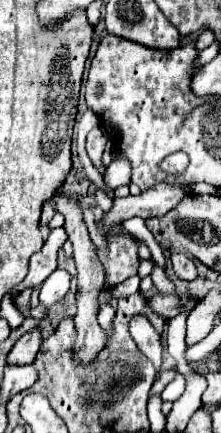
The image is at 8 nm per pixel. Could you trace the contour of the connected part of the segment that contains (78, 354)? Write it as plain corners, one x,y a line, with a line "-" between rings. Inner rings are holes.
61,189
55,195
55,209
65,217
65,231
69,235
69,241
73,243
73,259
77,263
77,315
75,315
75,329
77,329
77,339
73,343
73,357
75,361
79,361
81,365
91,363
99,351
105,347
105,333
97,323
97,295
103,291
103,283
105,283
105,273
103,273
103,265
97,259
97,249
89,239
85,221
83,221
83,213
81,207
75,199
67,197
61,193

